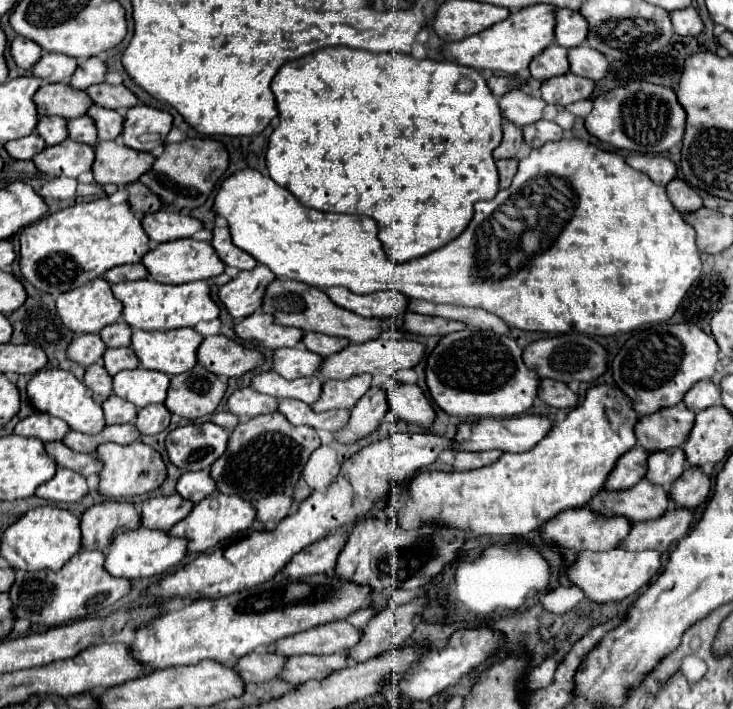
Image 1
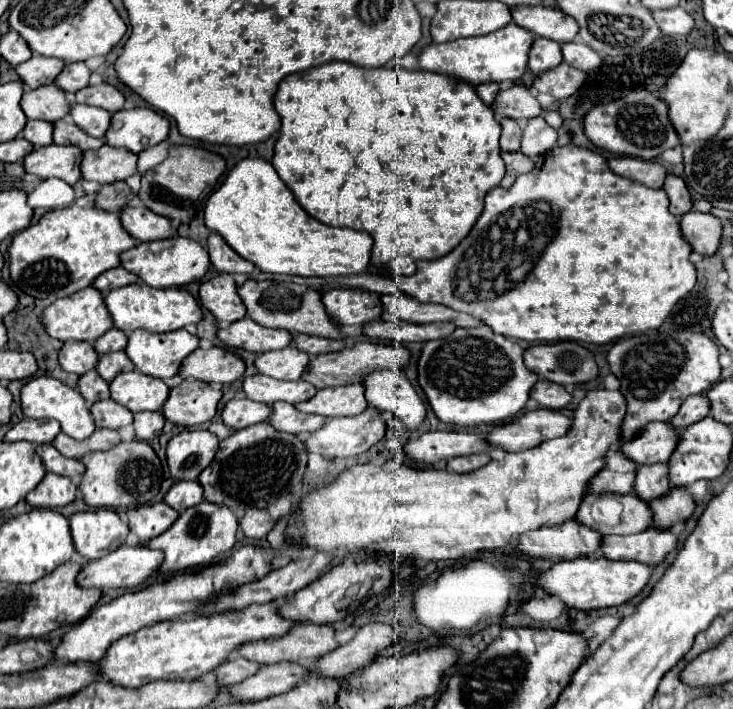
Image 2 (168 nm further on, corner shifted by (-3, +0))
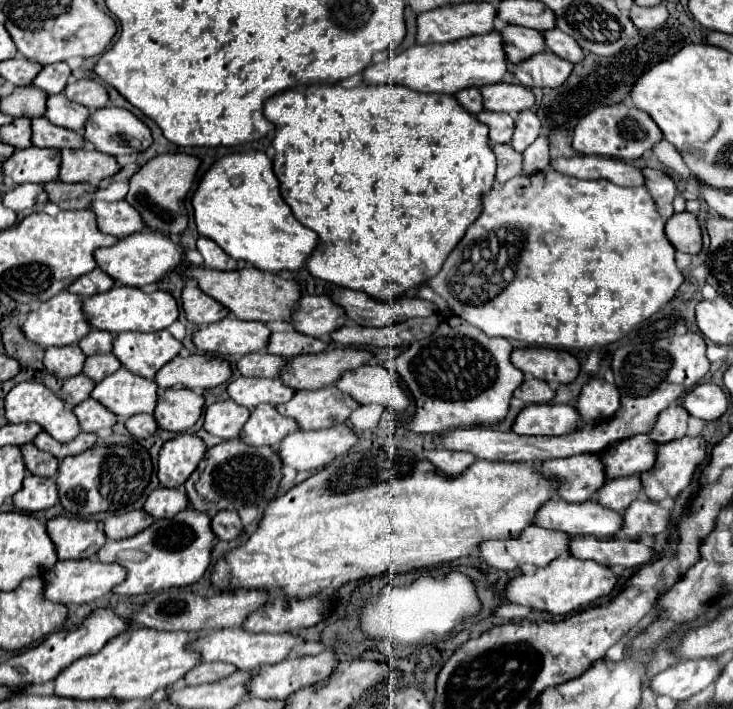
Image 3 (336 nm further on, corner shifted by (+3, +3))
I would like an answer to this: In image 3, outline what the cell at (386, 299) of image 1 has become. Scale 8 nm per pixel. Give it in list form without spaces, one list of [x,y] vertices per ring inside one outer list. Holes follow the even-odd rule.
[[[301,296],[299,302],[297,302],[297,310],[291,314],[291,326],[297,332],[313,336],[313,338],[329,334],[329,332],[341,328],[345,324],[345,320],[347,320],[345,312],[339,306],[335,306],[331,302],[331,298],[327,298],[327,296]]]

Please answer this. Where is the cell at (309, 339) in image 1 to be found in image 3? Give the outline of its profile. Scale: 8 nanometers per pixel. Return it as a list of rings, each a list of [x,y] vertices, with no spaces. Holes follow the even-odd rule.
[[[285,330],[285,332],[271,334],[265,352],[289,358],[289,356],[299,356],[299,354],[323,352],[325,346],[327,344],[323,344],[317,338],[311,338],[311,336],[305,336],[305,334],[297,334],[293,330]]]

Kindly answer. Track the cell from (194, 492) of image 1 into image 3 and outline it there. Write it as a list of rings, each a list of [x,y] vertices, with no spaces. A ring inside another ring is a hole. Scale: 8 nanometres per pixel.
[[[155,488],[145,504],[143,504],[143,510],[153,516],[155,520],[159,518],[173,518],[177,512],[185,510],[187,508],[187,496],[183,492],[183,488]]]

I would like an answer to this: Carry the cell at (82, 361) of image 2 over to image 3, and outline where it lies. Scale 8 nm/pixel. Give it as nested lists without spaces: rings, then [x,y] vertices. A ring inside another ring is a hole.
[[[51,346],[47,348],[43,358],[45,370],[61,380],[77,376],[83,368],[83,362],[85,362],[85,354],[81,352],[79,346],[63,346],[63,348]]]

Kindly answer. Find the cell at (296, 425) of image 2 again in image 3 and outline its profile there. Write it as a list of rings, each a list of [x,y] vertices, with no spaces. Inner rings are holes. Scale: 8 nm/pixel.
[[[261,404],[251,410],[251,416],[245,422],[239,438],[249,446],[277,448],[279,440],[283,440],[287,434],[291,434],[295,430],[297,430],[295,422],[277,414],[277,410],[273,406]]]

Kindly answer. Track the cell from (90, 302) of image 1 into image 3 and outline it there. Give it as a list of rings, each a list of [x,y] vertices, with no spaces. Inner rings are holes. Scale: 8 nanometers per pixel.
[[[61,292],[57,296],[53,296],[51,300],[43,302],[37,310],[27,314],[27,320],[21,324],[21,332],[25,334],[25,338],[29,338],[31,342],[49,348],[49,346],[71,346],[77,344],[87,332],[89,332],[89,324],[81,312],[81,300],[75,294],[69,292]]]

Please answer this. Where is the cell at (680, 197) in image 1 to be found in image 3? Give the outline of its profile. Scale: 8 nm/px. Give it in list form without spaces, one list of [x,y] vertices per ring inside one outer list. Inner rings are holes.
[[[643,168],[645,174],[645,188],[651,194],[651,198],[655,200],[657,212],[661,214],[663,220],[673,216],[673,198],[677,196],[677,188],[673,184],[673,180],[661,172],[661,170],[653,170],[653,168]]]

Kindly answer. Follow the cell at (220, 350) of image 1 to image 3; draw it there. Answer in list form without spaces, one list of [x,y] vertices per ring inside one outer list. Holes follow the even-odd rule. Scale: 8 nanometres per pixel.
[[[191,354],[177,356],[169,364],[165,364],[155,382],[161,388],[183,386],[189,390],[207,390],[215,388],[231,378],[231,368],[223,358],[211,358],[207,354]]]

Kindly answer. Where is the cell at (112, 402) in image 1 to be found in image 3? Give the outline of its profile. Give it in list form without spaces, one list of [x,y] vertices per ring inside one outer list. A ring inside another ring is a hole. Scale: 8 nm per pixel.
[[[87,398],[85,402],[77,404],[73,408],[73,414],[77,416],[83,432],[97,432],[101,428],[111,428],[117,422],[115,414],[105,410],[105,406],[101,406],[93,398]]]

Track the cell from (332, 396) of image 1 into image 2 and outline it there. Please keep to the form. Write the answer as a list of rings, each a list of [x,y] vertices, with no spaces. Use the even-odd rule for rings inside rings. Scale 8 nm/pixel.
[[[361,383],[345,387],[325,387],[313,399],[297,405],[303,413],[319,413],[329,419],[359,415],[367,407],[365,389]]]

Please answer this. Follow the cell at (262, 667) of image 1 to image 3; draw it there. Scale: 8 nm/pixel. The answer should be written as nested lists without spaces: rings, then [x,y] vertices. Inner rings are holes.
[[[201,662],[197,664],[191,672],[185,674],[185,684],[197,686],[197,684],[207,684],[207,682],[217,682],[221,678],[227,678],[235,674],[237,668],[233,664],[223,664],[223,662]]]

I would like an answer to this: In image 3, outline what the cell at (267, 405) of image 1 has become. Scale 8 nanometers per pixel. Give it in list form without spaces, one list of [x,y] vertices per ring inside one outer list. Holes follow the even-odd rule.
[[[233,400],[215,402],[205,410],[203,428],[209,434],[219,436],[223,440],[233,440],[239,436],[247,418],[249,418],[249,408],[239,406]]]

